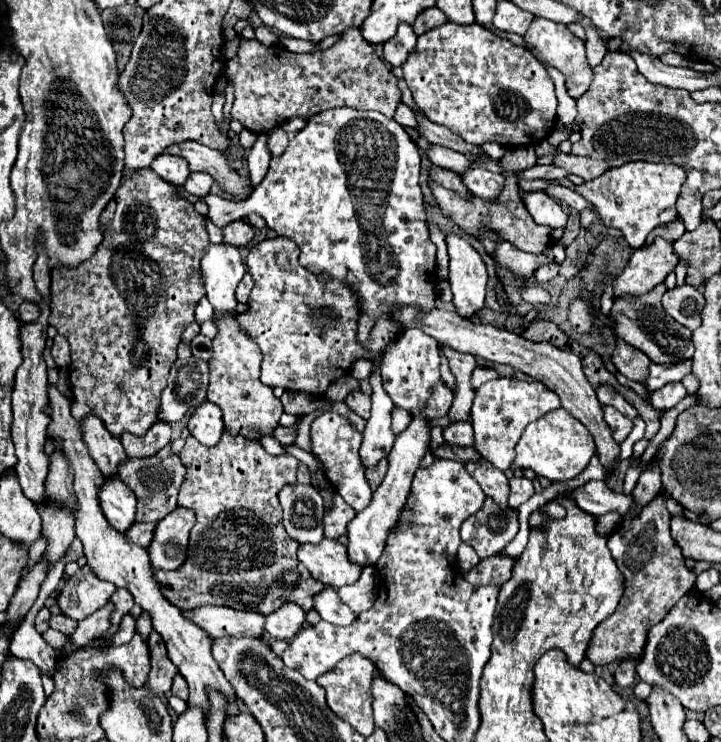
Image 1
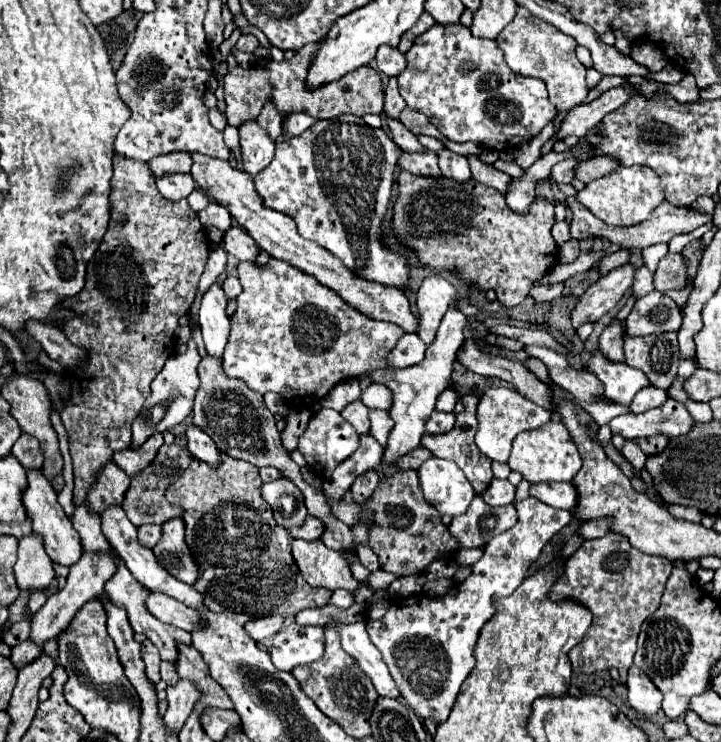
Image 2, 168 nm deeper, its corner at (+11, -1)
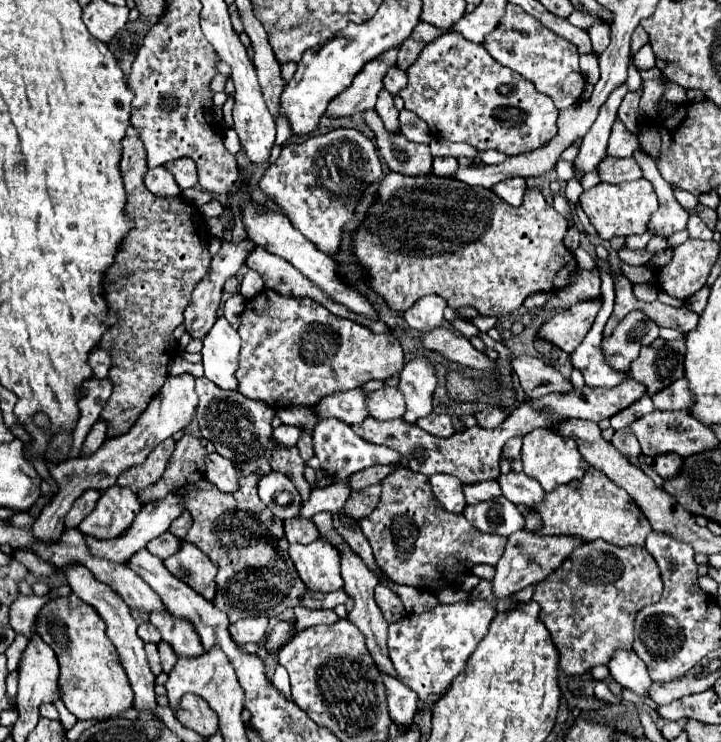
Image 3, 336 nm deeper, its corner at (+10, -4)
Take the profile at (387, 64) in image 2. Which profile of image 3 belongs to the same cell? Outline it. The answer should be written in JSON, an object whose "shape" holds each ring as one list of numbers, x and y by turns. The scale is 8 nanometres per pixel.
{"shape":[[393,65,393,67,387,69,387,73,383,77,383,85,389,93,397,95,399,89,403,89,407,85,407,73,403,69,399,69,397,65]]}

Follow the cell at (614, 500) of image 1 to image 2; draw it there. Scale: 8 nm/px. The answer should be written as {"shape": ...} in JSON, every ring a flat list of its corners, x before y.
{"shape":[[538,482,530,484,528,492,540,502,546,502,548,506,562,510,572,510,578,500,576,488,570,482]]}

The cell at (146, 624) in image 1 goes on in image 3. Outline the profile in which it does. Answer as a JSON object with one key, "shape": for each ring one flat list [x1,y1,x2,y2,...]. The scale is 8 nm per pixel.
{"shape":[[149,621,141,624,137,629,137,634,144,641,144,643,158,644,161,641,161,635,158,629]]}

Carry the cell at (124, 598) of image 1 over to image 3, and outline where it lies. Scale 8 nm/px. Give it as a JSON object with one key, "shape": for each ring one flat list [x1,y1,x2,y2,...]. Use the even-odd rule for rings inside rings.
{"shape":[[71,593,67,597,49,601,39,611,37,619,37,631,43,637,43,641,49,643,49,647,55,651,61,667,61,699,77,719,99,721,121,717,125,711,133,707,133,689,119,663,117,651,113,649,113,643,105,637,105,623,89,603,81,601,75,593],[101,707,103,711,97,711]]}

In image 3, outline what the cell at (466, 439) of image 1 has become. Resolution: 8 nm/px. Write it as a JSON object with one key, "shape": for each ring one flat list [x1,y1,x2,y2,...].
{"shape":[[431,413,429,417,421,419,417,423,423,431,435,435,435,437,451,437,455,431,453,431,453,421,449,415,437,415,437,413]]}

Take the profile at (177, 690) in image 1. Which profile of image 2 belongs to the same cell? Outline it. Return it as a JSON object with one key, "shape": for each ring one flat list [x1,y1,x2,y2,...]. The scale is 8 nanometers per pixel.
{"shape":[[162,662,160,668,162,668,162,680,164,680,168,686,170,686,170,684,176,684,176,682,180,680,180,676,178,676,178,672,176,672,176,666,172,666,170,662]]}

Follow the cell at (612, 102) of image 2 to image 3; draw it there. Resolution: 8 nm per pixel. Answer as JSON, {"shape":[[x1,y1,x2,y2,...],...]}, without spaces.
{"shape":[[667,81,665,83,665,91,663,91,663,99,673,103,673,105,681,105,687,101,687,89,673,83,673,81]]}

